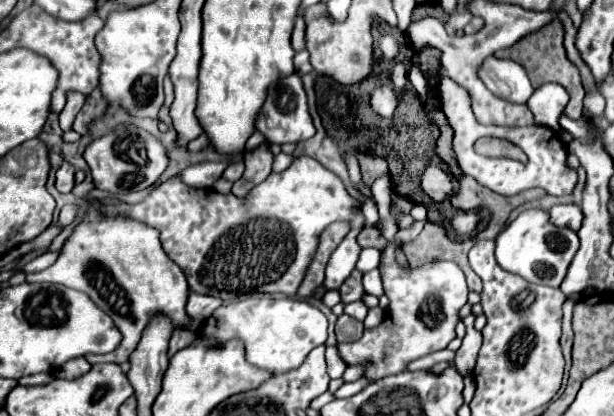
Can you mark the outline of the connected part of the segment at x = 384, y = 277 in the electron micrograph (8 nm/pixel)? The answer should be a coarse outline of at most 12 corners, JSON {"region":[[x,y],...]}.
{"region":[[379,261],[387,317],[353,343],[345,365],[369,381],[455,339],[467,303],[453,261]]}

